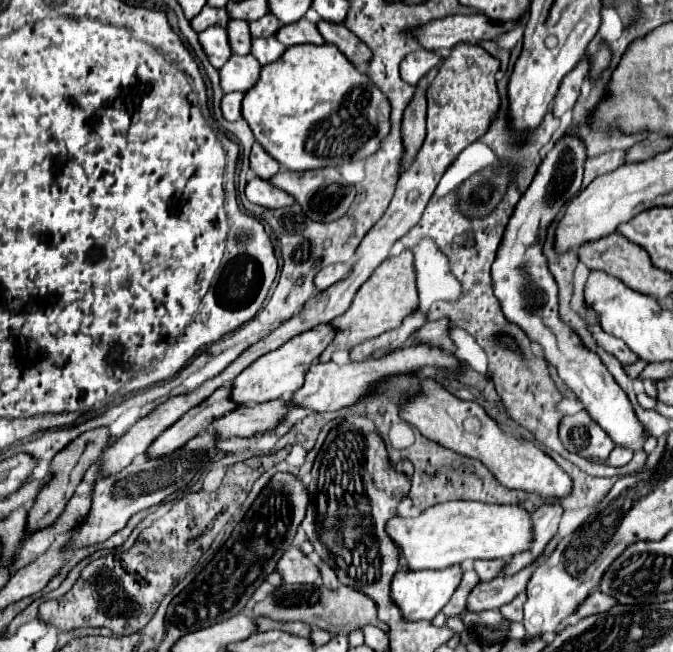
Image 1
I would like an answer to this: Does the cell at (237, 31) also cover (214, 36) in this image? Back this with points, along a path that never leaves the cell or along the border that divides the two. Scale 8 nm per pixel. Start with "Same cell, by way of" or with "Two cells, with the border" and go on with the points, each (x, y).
Two cells, with the border (225, 27), (226, 32), (228, 33), (228, 42), (230, 48), (232, 49), (233, 55)

